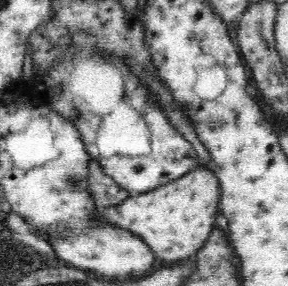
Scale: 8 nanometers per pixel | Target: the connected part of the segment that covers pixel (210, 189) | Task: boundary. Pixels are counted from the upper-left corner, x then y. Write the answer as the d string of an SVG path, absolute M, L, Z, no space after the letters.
M201 166L163 185L147 193L132 194L122 204L101 207L96 214L105 224L120 226L137 234L165 263L175 263L196 254L215 228L221 186L212 168L203 169Z

